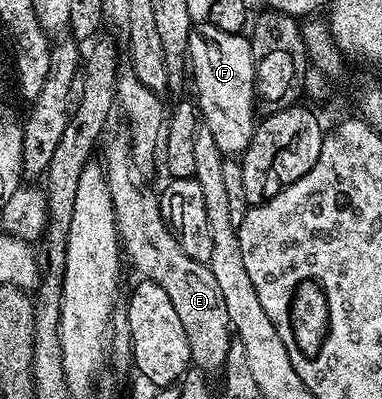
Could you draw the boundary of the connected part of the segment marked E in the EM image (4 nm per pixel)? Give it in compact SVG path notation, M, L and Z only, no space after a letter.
M121 134L113 140L105 139L104 176L110 186L110 198L114 202L116 225L123 251L132 259L132 264L141 273L143 279L152 280L170 298L178 319L182 322L182 330L186 330L186 342L190 342L192 364L201 373L218 373L225 367L227 352L231 348L234 329L228 323L226 302L222 299L222 289L218 286L218 278L209 270L207 264L198 262L178 246L176 235L164 220L160 210L160 197L157 189L148 188L144 181L145 173L136 164L132 156L132 145L127 135Z

